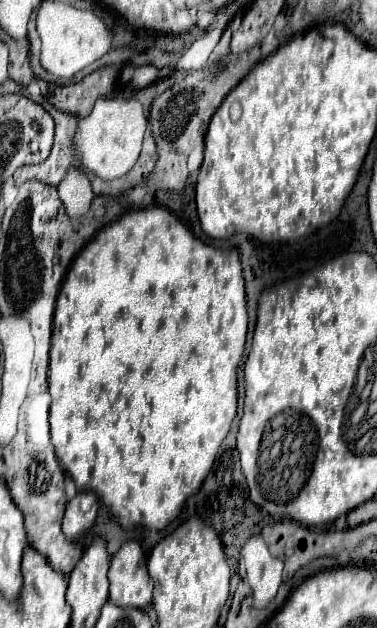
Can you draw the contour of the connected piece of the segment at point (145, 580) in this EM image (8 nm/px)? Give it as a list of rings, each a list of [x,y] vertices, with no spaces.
[[[126,542],[110,564],[110,602],[128,608],[146,608],[152,602],[154,582],[146,570],[146,556],[138,542]]]

